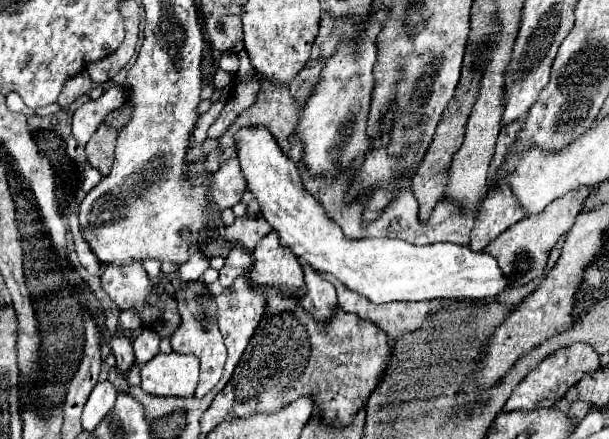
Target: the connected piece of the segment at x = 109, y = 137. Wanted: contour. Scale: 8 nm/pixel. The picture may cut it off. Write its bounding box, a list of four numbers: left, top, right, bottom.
[87,123,119,175]

